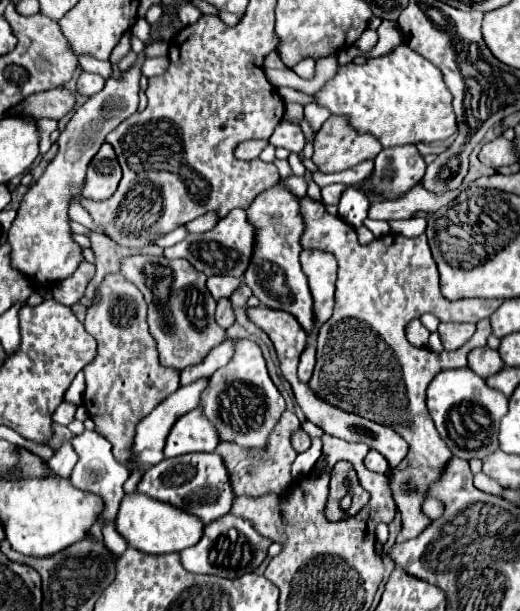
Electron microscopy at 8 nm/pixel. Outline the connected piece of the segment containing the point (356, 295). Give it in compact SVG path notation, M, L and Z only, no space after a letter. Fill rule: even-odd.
M308 195L300 199L300 212L306 221L306 231L302 235L302 247L304 249L322 249L330 251L338 264L336 280L336 307L334 315L320 327L318 333L318 353L316 353L316 369L310 379L310 389L326 399L330 405L336 405L348 413L356 413L360 417L372 419L376 423L392 427L396 433L400 433L408 441L408 455L396 469L388 469L388 485L392 491L392 497L396 501L396 507L402 515L402 531L396 537L396 543L404 543L416 535L420 535L430 519L422 513L422 503L426 499L428 487L436 483L442 473L444 465L452 459L450 449L440 439L432 417L426 407L426 387L436 377L436 373L444 369L458 369L466 367L466 355L476 347L484 347L488 337L492 335L490 317L498 305L502 305L500 299L460 299L460 301L448 301L440 289L438 289L438 269L432 259L426 235L408 239L404 235L388 233L386 237L380 237L372 241L370 245L360 245L356 241L356 231L342 221L340 217L330 215L322 203L316 203ZM424 313L436 315L441 322L478 323L476 333L456 351L442 351L434 353L426 347L416 349L406 339L406 325Z

